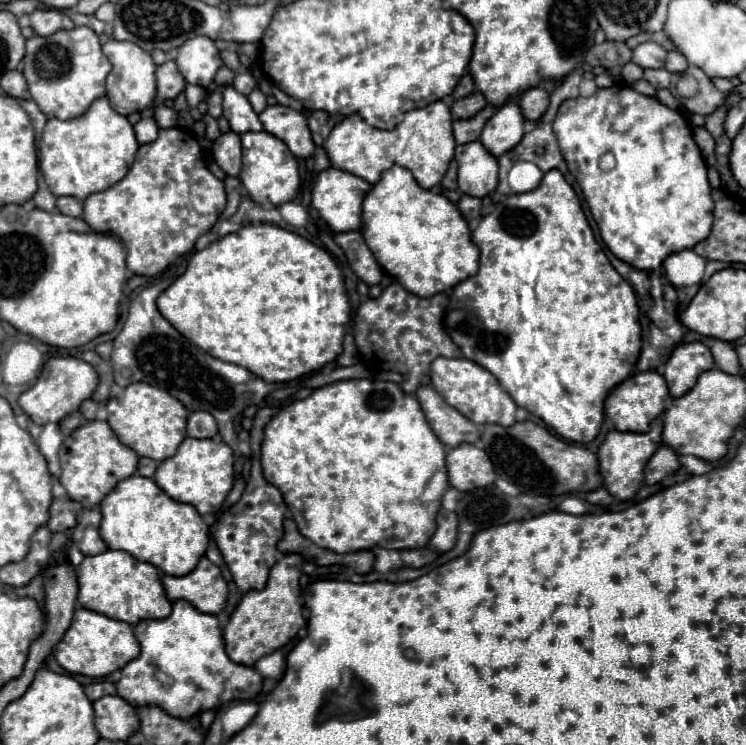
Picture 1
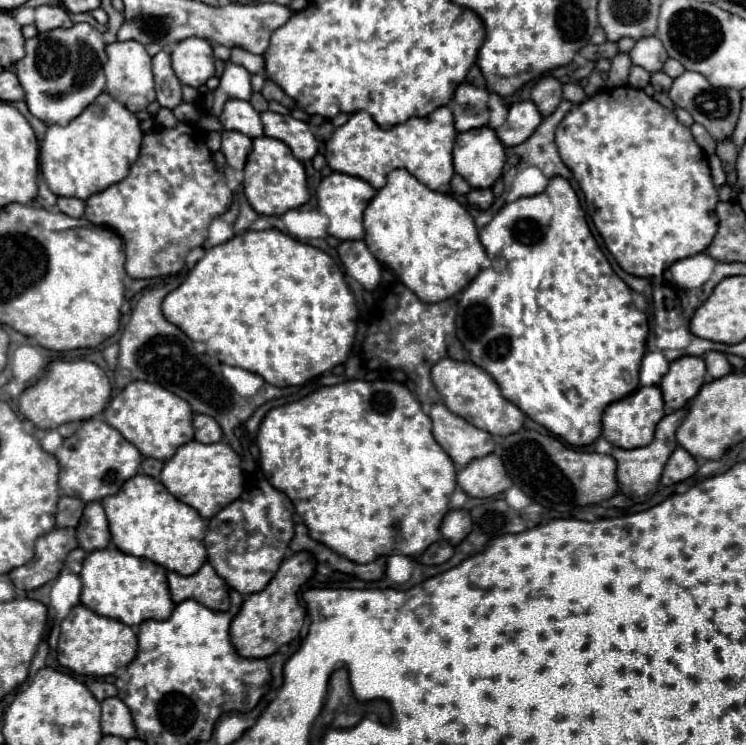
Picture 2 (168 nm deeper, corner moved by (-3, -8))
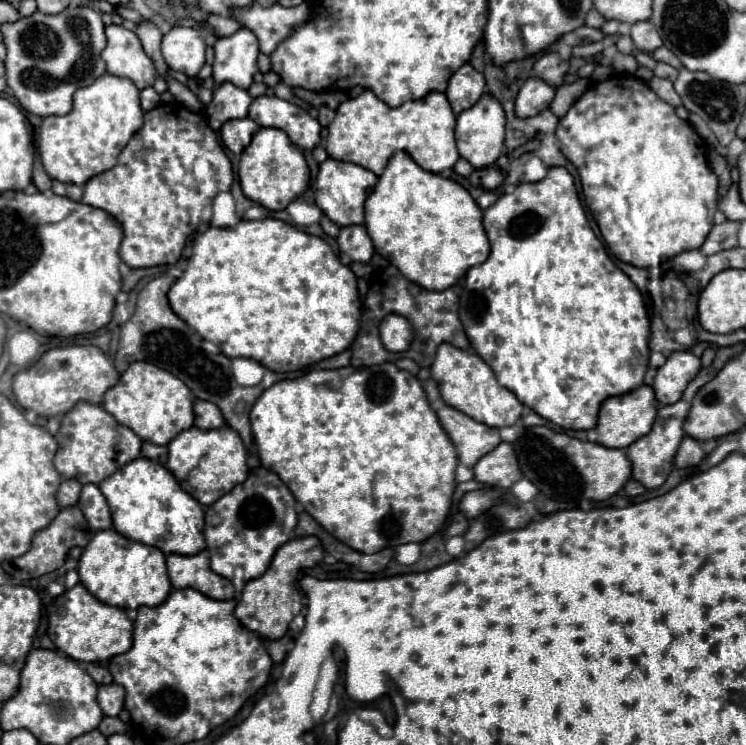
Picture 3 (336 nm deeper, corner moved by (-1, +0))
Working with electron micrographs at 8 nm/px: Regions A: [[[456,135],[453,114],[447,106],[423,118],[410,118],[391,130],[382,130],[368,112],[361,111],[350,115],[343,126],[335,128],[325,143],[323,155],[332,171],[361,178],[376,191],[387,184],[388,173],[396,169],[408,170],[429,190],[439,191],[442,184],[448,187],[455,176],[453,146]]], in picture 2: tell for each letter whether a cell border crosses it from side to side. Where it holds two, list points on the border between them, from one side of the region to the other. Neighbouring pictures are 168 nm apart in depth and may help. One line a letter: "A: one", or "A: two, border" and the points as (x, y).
A: one

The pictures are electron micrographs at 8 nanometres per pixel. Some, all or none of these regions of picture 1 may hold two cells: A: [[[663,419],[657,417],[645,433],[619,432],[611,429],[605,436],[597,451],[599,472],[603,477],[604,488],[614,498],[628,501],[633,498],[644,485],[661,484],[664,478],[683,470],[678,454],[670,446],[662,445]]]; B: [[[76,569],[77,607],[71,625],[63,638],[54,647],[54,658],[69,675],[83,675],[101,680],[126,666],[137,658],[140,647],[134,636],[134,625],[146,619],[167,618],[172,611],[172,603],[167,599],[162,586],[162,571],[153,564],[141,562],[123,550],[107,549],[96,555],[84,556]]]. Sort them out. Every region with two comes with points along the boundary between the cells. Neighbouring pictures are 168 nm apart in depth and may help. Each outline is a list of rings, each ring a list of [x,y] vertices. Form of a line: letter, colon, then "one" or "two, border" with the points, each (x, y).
A: two, border (662, 445), (652, 454), (645, 465), (643, 470), (644, 484)
B: two, border (77, 606), (104, 613), (115, 619), (126, 621), (132, 626)

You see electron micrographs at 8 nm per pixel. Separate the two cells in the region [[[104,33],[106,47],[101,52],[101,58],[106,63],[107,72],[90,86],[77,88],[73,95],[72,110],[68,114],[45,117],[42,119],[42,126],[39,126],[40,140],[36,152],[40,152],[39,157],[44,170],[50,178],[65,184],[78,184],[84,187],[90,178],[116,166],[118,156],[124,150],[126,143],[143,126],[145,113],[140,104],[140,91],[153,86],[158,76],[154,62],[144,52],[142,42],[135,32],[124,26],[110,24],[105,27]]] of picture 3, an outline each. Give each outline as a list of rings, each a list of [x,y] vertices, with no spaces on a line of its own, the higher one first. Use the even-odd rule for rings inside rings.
[[[116,24],[106,26],[104,33],[106,47],[101,52],[101,58],[106,63],[107,72],[130,78],[139,91],[153,86],[157,70],[136,33]]]
[[[105,72],[90,86],[77,88],[73,95],[72,110],[62,116],[49,116],[42,119],[38,151],[44,165],[45,172],[50,178],[65,182],[65,184],[78,184],[83,186],[97,174],[102,174],[114,168],[118,156],[124,150],[126,143],[143,126],[144,111],[140,104],[140,91],[130,78],[122,78]]]

